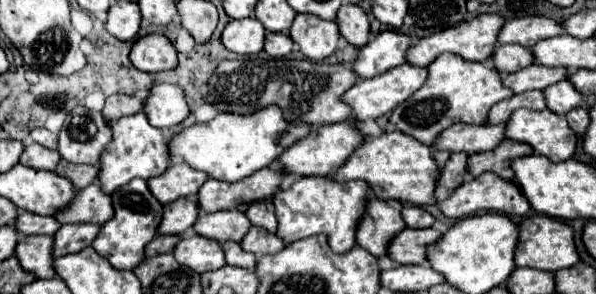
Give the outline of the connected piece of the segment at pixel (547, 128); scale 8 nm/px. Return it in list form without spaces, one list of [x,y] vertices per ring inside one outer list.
[[[515,110],[505,124],[505,138],[525,142],[551,162],[569,160],[575,152],[577,134],[567,126],[565,118],[549,110]]]

